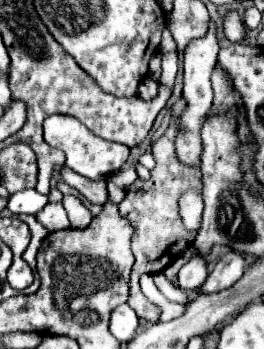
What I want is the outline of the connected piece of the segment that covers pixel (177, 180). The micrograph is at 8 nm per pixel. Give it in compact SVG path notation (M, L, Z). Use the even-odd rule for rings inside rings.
M180 98L174 106L172 106L172 120L168 130L156 140L152 142L152 154L156 158L156 168L152 170L150 180L136 180L130 188L130 194L126 196L126 200L120 204L120 216L124 216L134 228L134 240L132 240L132 252L134 252L134 266L130 272L130 296L128 296L128 304L130 308L138 314L138 318L146 320L146 322L160 322L160 308L154 304L142 304L144 296L140 290L140 276L142 274L156 274L162 272L168 264L172 264L182 250L188 248L190 242L194 242L196 232L188 232L182 226L182 220L178 216L178 198L184 190L188 188L200 188L202 182L202 172L198 166L186 166L176 158L176 136L180 132L180 114L184 112L186 100Z

